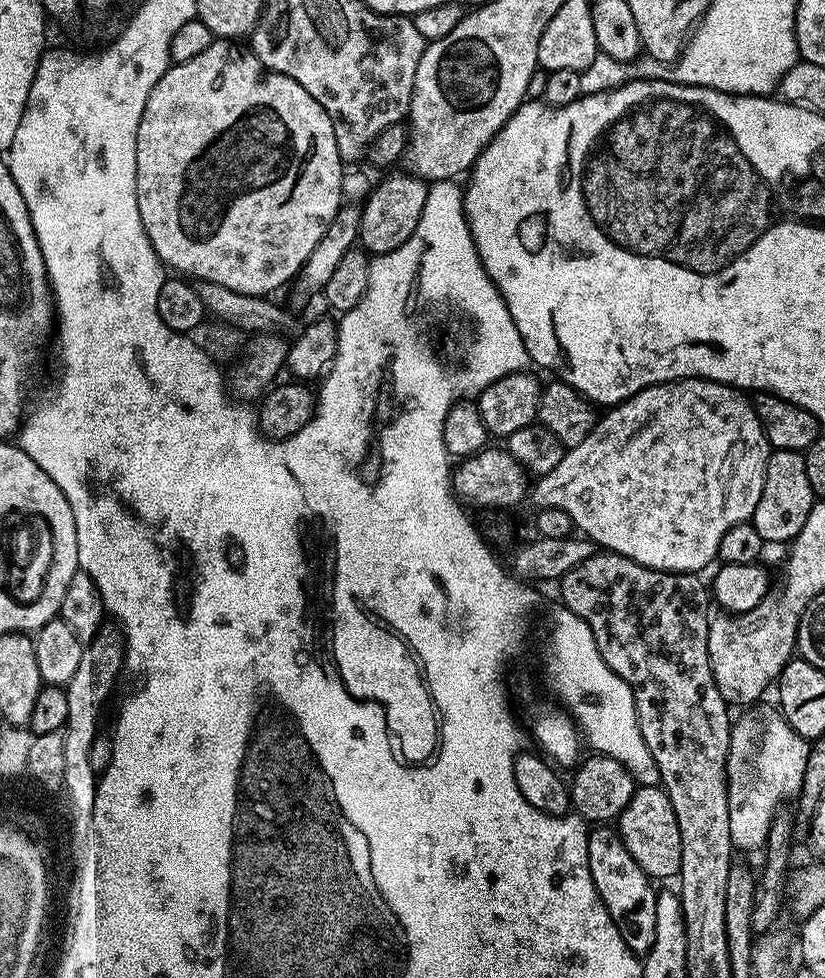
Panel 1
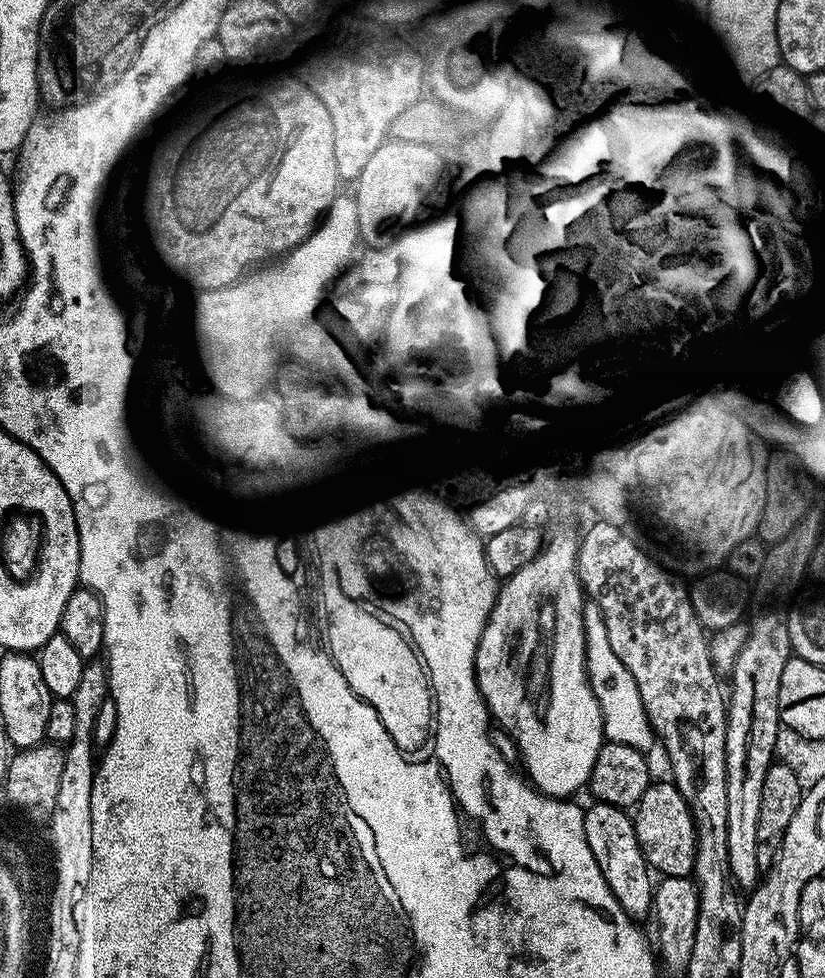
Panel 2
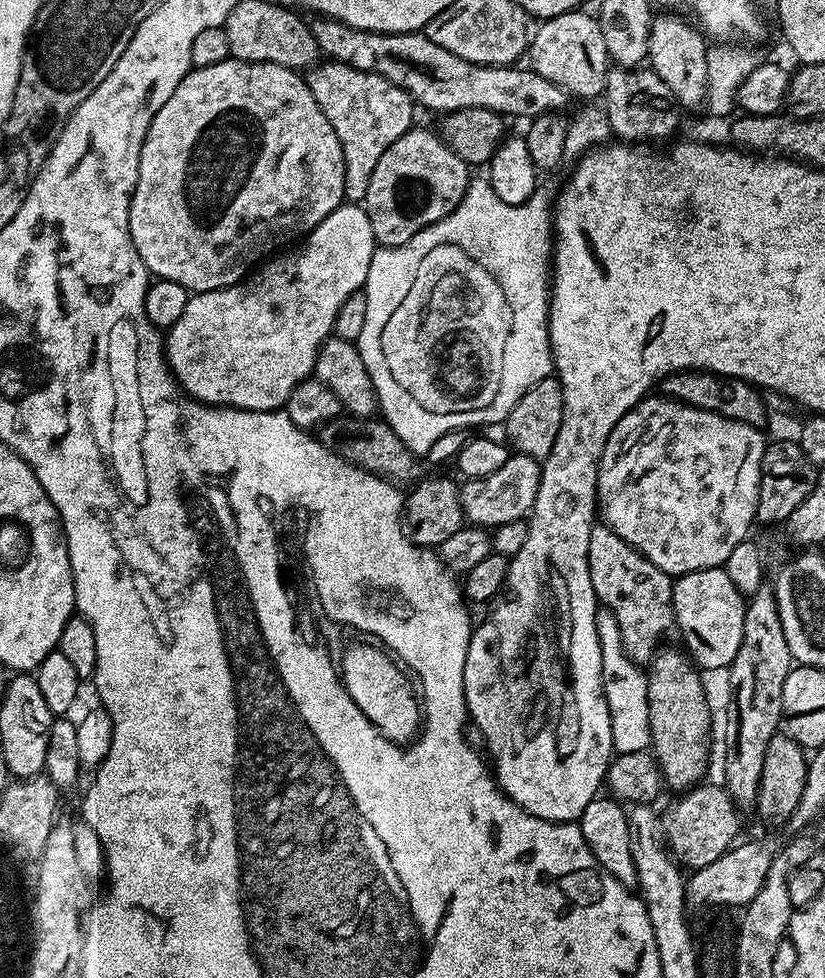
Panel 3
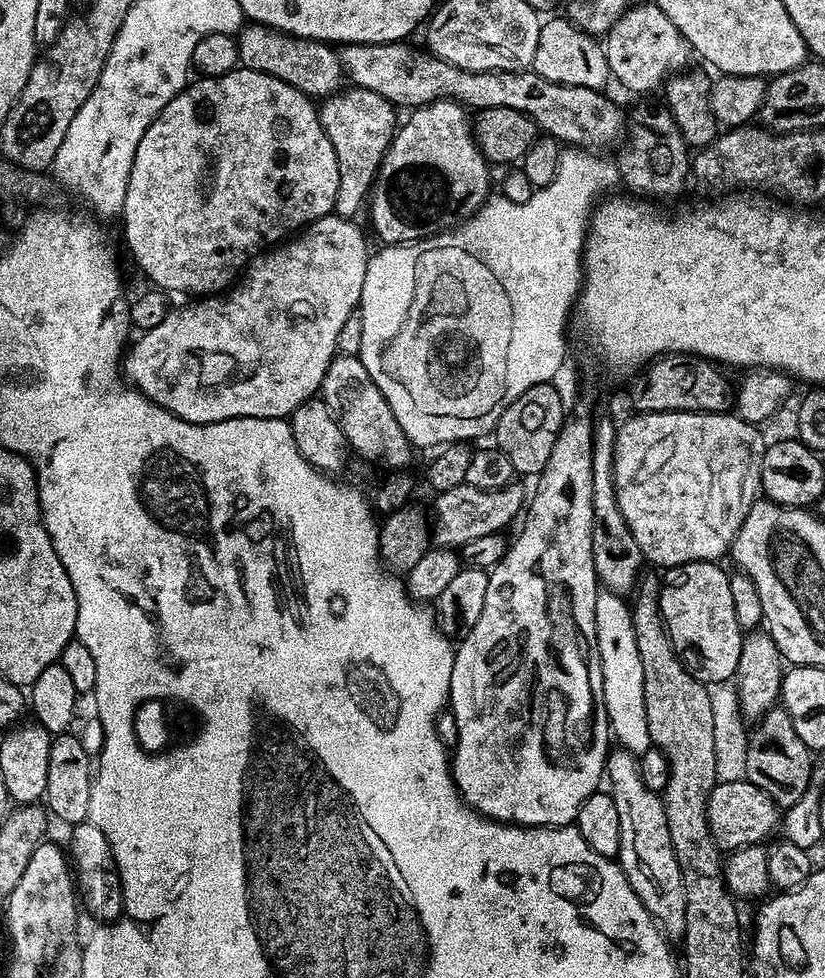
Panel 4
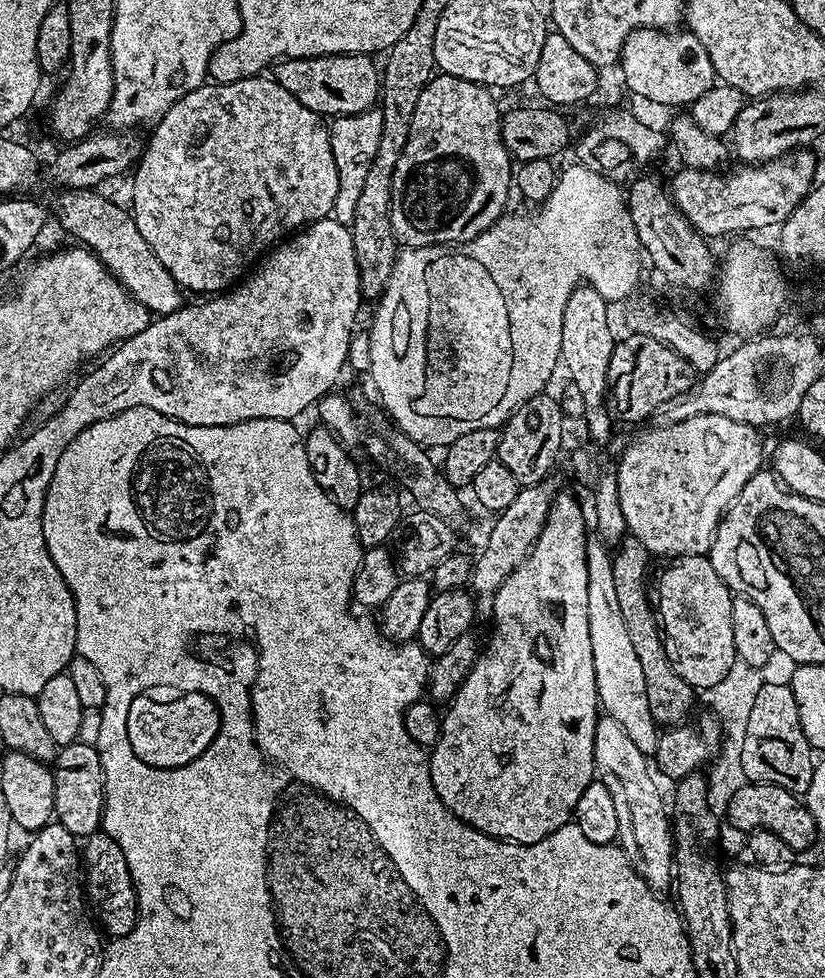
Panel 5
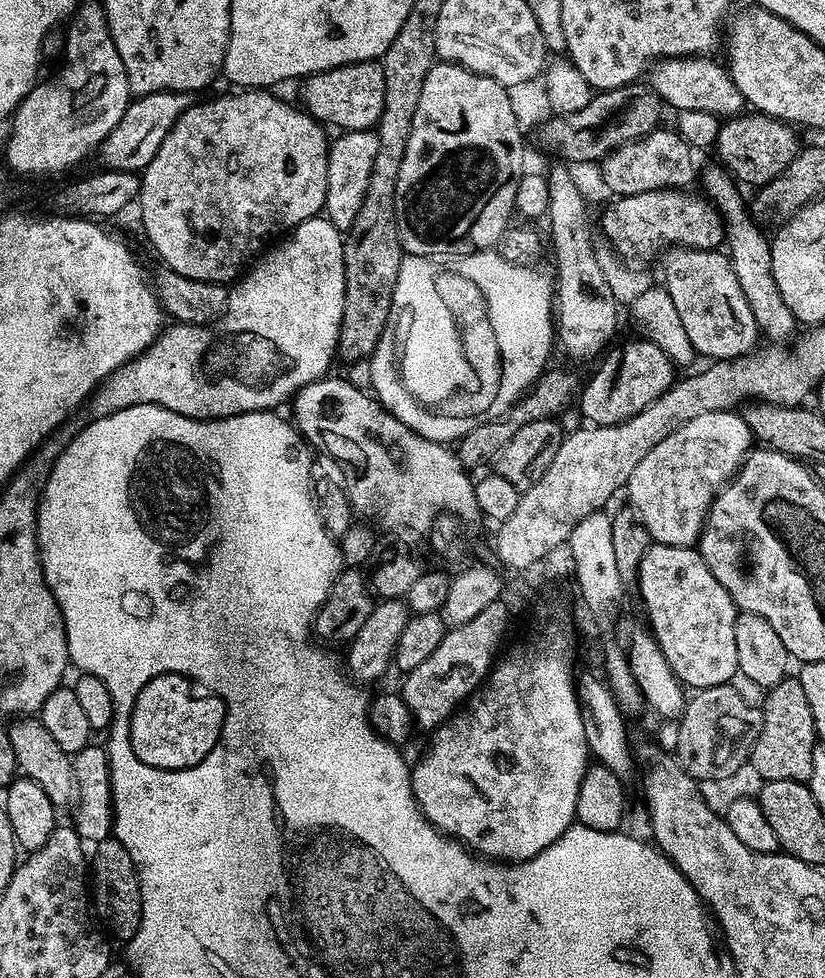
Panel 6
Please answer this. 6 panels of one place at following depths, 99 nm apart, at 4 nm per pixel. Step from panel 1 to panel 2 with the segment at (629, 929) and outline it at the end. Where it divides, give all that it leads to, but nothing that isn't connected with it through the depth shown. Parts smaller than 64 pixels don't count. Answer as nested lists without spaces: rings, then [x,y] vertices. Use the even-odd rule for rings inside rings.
[[[592,802],[584,813],[584,829],[586,846],[590,846],[590,854],[594,854],[594,862],[598,862],[598,870],[602,870],[606,886],[610,886],[610,894],[618,898],[618,906],[637,922],[644,922],[647,916],[649,919],[654,908],[654,879],[642,854],[642,846],[638,846],[633,817],[625,809]]]

